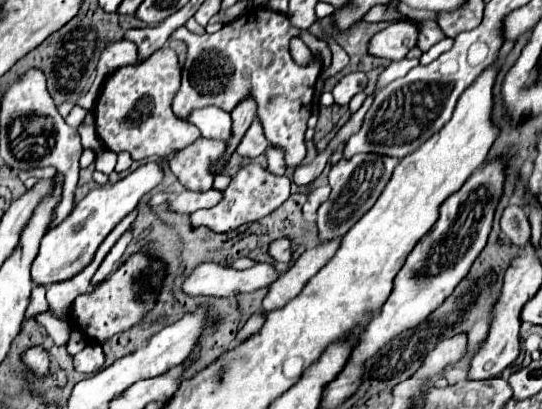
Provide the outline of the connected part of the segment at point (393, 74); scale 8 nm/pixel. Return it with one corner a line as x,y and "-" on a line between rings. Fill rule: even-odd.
398,60
398,62
390,62
390,66
386,66
380,76
378,76
378,82
376,82
376,90
388,86
392,80
398,80
402,76
406,76
414,66
418,66
418,60

